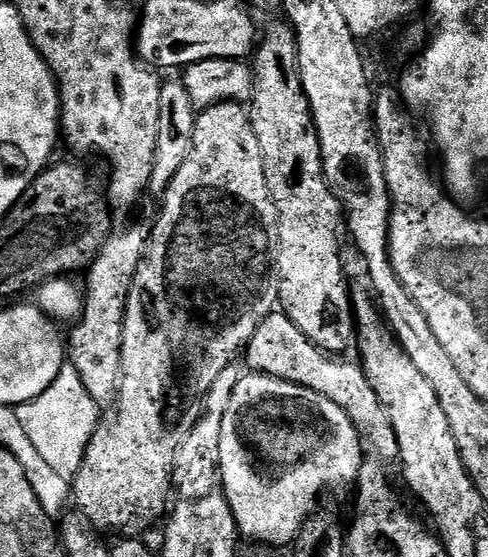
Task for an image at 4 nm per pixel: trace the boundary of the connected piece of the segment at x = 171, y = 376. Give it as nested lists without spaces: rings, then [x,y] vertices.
[[[220,101],[217,105],[208,105],[202,110],[195,118],[195,126],[193,127],[191,146],[189,146],[187,153],[183,157],[183,162],[180,165],[180,169],[177,171],[175,178],[169,183],[166,193],[161,197],[163,202],[163,210],[159,213],[159,218],[155,221],[155,226],[152,227],[151,233],[149,229],[149,236],[146,238],[143,247],[143,257],[139,260],[139,266],[135,269],[135,274],[131,280],[131,290],[127,295],[127,306],[123,312],[123,338],[121,339],[121,347],[119,348],[119,384],[115,387],[115,396],[113,398],[113,404],[111,410],[104,412],[98,419],[98,424],[94,427],[94,433],[89,439],[89,447],[85,451],[83,456],[83,465],[77,471],[77,475],[73,478],[73,505],[74,508],[83,516],[83,518],[89,522],[90,525],[94,525],[96,530],[104,531],[103,529],[127,529],[130,525],[151,525],[159,516],[162,518],[164,514],[168,512],[169,504],[167,505],[167,496],[172,496],[172,469],[174,467],[174,459],[177,455],[178,448],[181,447],[182,441],[193,430],[194,425],[197,423],[199,407],[203,401],[203,397],[206,395],[208,389],[213,383],[215,376],[220,374],[227,365],[232,364],[236,360],[235,356],[240,356],[241,350],[246,346],[248,339],[253,335],[253,331],[257,329],[263,318],[267,316],[269,312],[269,306],[267,306],[267,289],[272,288],[273,285],[273,262],[271,259],[271,243],[272,236],[265,224],[264,210],[268,208],[267,204],[267,188],[265,187],[265,177],[263,175],[263,168],[261,167],[261,151],[257,147],[257,135],[253,135],[253,127],[251,126],[251,118],[248,110],[244,108],[242,104],[234,101]]]

